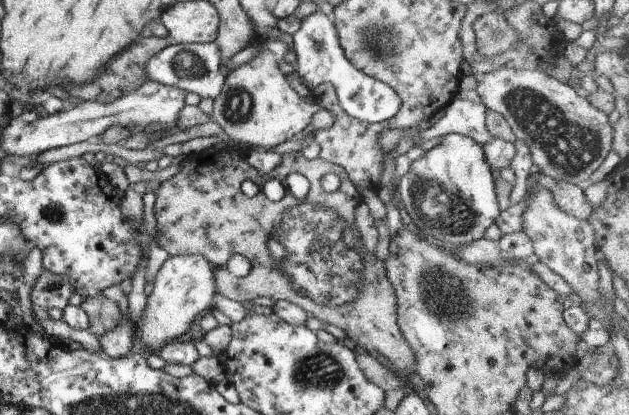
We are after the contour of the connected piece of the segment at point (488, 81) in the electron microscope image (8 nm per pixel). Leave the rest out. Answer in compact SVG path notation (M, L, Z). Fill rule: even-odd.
M506 64L503 68L476 74L476 92L482 106L501 114L514 138L527 146L533 169L583 190L590 184L589 176L612 147L612 128L608 116L592 108L574 91L537 68L513 68Z

